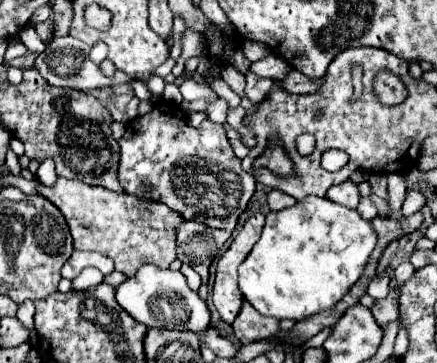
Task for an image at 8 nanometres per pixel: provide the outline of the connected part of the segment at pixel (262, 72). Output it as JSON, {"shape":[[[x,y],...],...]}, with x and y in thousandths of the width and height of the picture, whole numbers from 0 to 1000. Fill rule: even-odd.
{"shape":[[[613,149],[609,160],[581,171],[572,193],[577,193],[586,209],[595,209],[595,215],[645,220],[645,215],[664,198],[664,182],[659,182],[645,160],[636,160],[632,149]]]}

